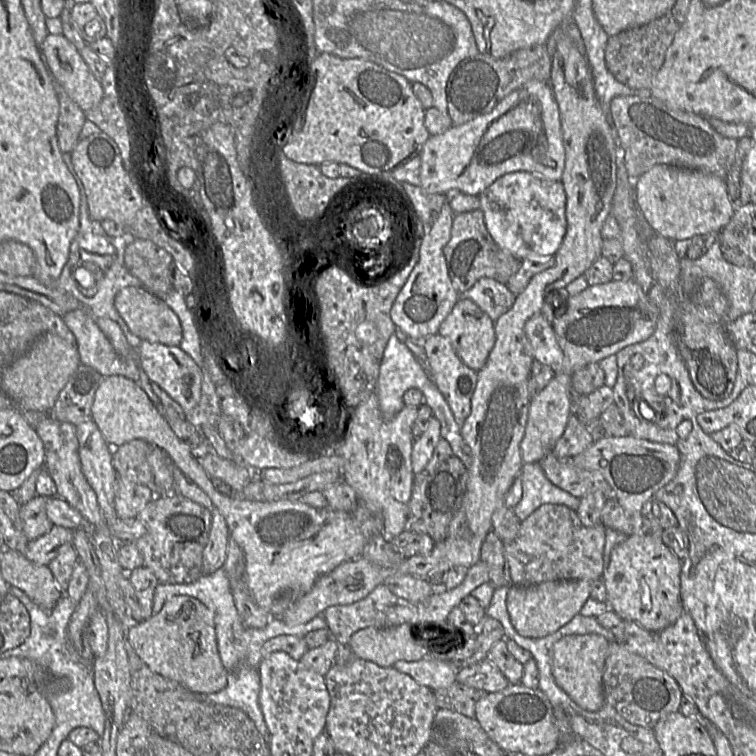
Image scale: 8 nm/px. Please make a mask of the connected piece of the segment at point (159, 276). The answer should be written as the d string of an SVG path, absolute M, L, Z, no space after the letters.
M135 239L133 243L126 247L124 266L130 274L141 281L143 288L162 300L173 289L174 262L172 256L149 240Z

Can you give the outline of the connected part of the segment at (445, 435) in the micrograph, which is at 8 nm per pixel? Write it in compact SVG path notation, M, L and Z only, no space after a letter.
M392 334L383 353L378 381L374 389L374 393L378 397L379 408L386 419L392 419L403 409L405 406L403 395L411 388L418 389L423 393L425 397L424 404L432 409L433 416L440 422L441 438L449 442L452 448L452 455L462 460L468 469L471 464L471 453L461 435L461 424L456 421L444 396L434 384L431 375L417 361L410 349L397 338L396 334Z

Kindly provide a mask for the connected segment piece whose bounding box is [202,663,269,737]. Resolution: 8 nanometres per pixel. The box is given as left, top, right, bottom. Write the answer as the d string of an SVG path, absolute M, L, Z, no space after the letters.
M240 663L230 670L225 688L215 693L202 695L202 697L211 703L242 709L254 722L258 731L269 737L259 702L260 689L258 669Z

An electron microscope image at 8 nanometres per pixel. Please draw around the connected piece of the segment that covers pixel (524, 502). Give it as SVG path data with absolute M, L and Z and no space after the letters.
M538 463L524 464L518 477L522 496L512 511L521 521L544 505L568 506L575 511L579 506L580 498L553 485Z

